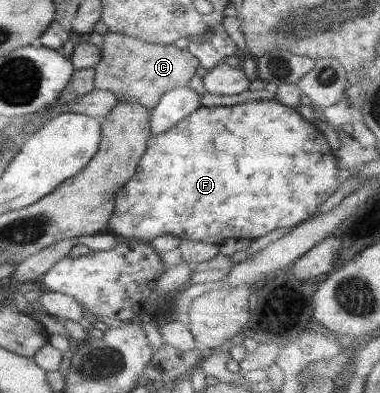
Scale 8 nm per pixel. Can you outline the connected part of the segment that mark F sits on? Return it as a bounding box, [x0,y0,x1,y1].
[107,98,339,244]

